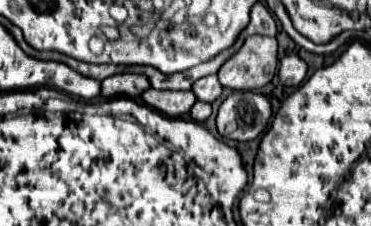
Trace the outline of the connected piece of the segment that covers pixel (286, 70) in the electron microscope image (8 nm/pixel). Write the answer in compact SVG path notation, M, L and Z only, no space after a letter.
M297 54L283 56L279 62L279 82L285 86L301 86L307 76L307 64Z

